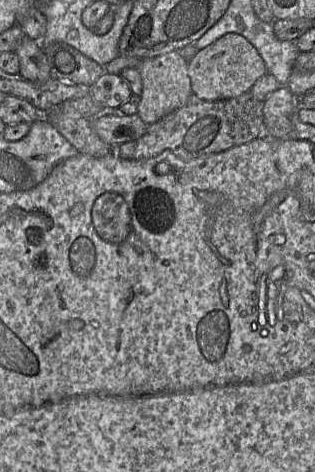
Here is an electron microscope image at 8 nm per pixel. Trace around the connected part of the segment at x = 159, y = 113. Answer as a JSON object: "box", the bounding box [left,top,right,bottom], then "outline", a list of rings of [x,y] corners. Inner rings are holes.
{"box":[137,50,192,125],"outline":[[[177,50],[143,59],[139,72],[142,79],[142,93],[137,114],[147,125],[159,121],[184,106],[192,95],[188,61]]]}

